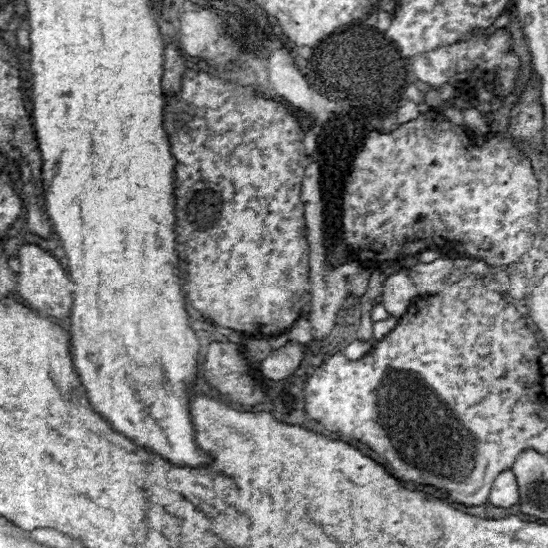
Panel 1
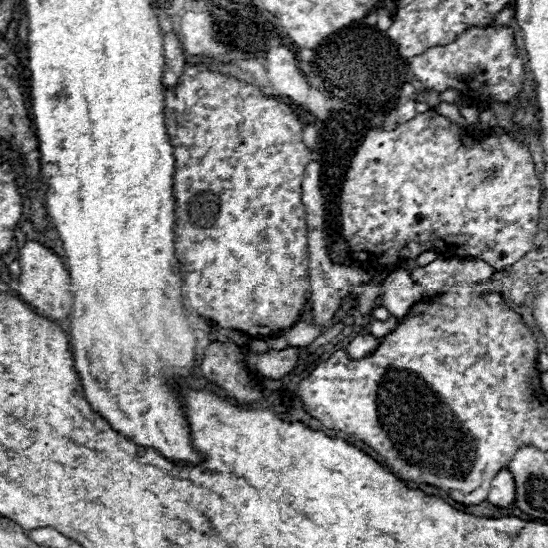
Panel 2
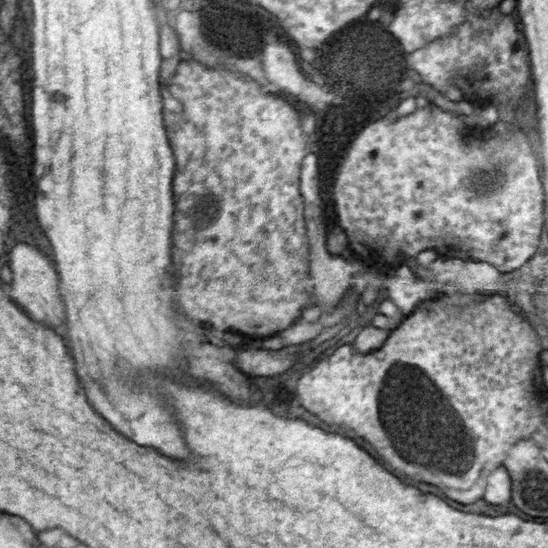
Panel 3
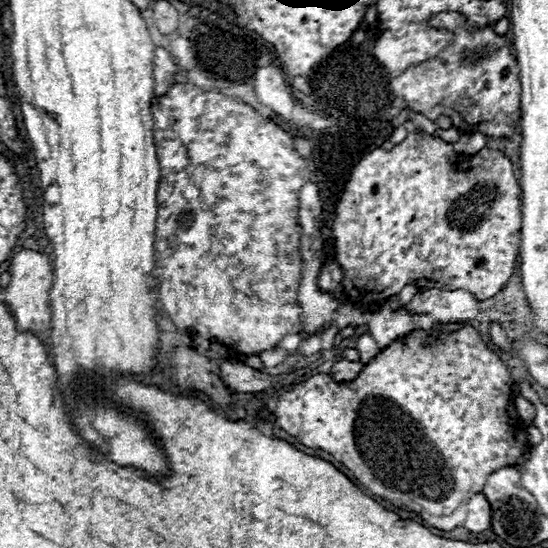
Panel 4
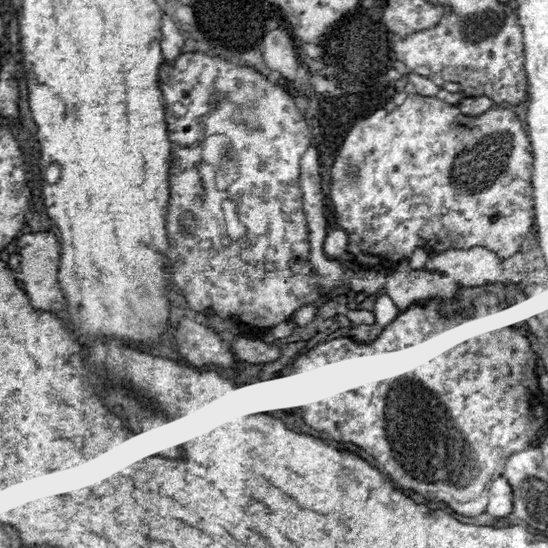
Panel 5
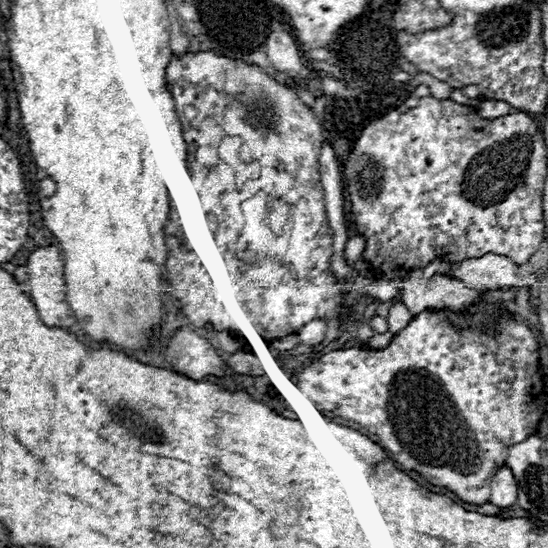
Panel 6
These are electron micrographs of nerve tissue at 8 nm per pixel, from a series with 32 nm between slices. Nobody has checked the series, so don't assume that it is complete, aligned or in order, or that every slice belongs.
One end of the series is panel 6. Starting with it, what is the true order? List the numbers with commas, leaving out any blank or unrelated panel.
6, 5, 4, 3, 2, 1

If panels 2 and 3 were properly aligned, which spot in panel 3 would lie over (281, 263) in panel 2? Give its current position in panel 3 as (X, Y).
(280, 258)

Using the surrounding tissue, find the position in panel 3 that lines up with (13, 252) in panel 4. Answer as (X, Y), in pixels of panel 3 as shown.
(9, 247)

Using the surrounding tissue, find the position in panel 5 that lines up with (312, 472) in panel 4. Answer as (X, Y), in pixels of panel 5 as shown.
(341, 469)

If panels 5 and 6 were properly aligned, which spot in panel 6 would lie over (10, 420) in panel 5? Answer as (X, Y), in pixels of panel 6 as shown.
(16, 435)

